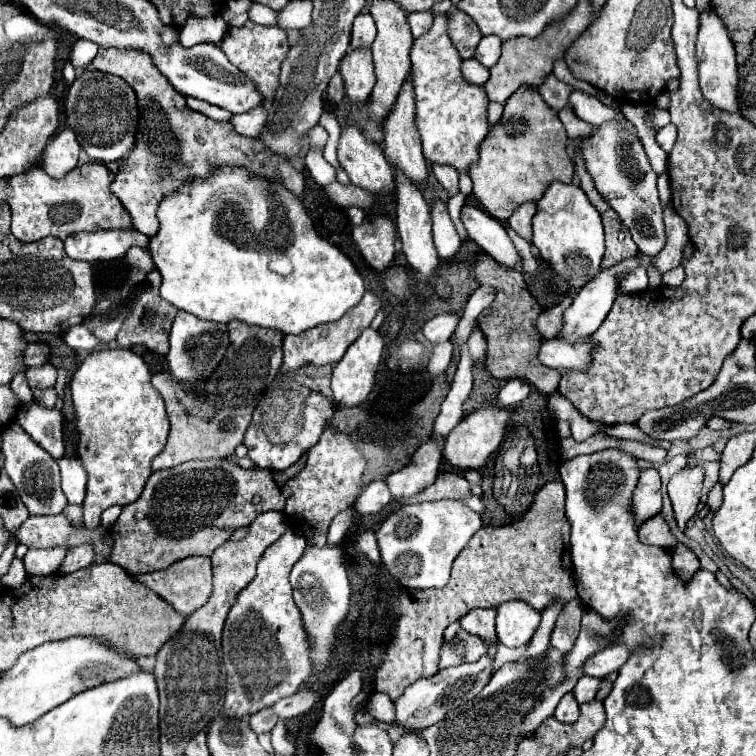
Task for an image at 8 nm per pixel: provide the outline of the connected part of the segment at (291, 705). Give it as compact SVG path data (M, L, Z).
M299 690L297 694L293 696L287 696L287 698L281 698L277 704L273 704L273 712L283 718L283 720L289 720L289 718L295 718L299 714L305 714L311 710L311 706L317 702L317 694L315 692L309 692L309 690Z

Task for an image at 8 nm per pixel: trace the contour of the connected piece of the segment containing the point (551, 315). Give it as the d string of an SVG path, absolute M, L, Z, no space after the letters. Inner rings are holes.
M571 296L563 298L557 306L549 308L549 310L543 310L537 318L537 330L541 332L543 338L553 338L557 336L559 328L563 326L563 312L567 310L567 306L571 304Z

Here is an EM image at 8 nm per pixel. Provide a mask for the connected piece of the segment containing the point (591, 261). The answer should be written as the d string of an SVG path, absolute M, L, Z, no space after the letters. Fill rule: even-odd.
M553 182L537 204L533 218L533 240L539 256L553 266L553 270L569 282L573 290L585 286L593 276L601 272L603 260L603 226L601 216L589 202L585 192L575 184Z

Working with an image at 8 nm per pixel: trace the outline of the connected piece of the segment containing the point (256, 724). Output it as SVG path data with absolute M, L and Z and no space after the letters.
M263 708L249 718L249 726L255 734L263 734L263 732L271 732L273 726L277 724L277 720L279 718L271 712L271 708Z

